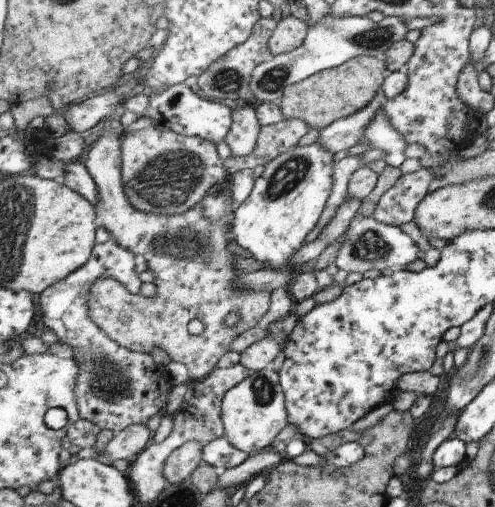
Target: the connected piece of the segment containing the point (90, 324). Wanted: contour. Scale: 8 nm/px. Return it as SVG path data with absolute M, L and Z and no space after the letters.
M110 238L95 246L91 259L83 267L75 270L63 281L54 283L39 296L43 324L58 336L58 342L66 343L71 348L72 353L70 350L69 356L77 359L79 364L78 404L81 418L95 422L102 429L113 430L116 434L130 427L131 424L145 423L154 414L162 414L166 406L166 398L168 398L168 394L174 386L171 383L171 374L165 366L161 367L156 362L156 357L146 355L145 352L134 352L131 348L126 348L124 344L117 343L102 327L95 323L89 312L89 296L92 294L92 284L98 278L114 278L133 295L139 294L140 288L142 288L142 280L136 272L138 260L141 260L140 256L130 249L125 249L113 238Z

